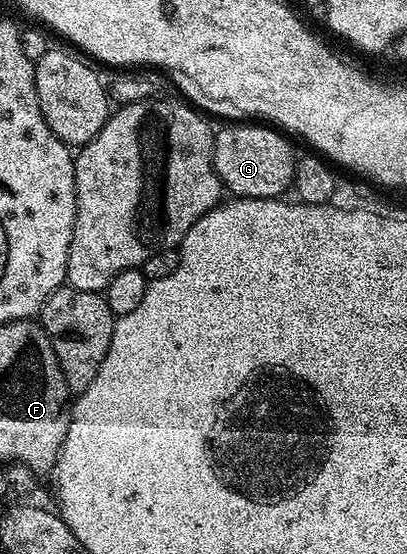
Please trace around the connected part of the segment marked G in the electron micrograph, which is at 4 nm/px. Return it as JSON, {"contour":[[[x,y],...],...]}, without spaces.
{"contour":[[[261,122],[226,124],[229,124],[226,128],[218,127],[213,137],[213,165],[224,191],[233,192],[229,194],[237,198],[284,197],[290,191],[298,162],[298,157],[293,156],[292,146],[284,140],[286,137],[276,127],[266,126]]]}

